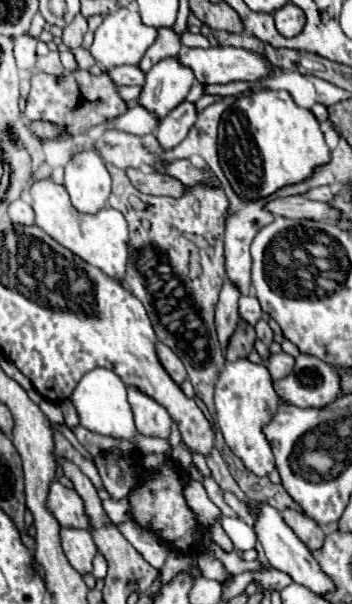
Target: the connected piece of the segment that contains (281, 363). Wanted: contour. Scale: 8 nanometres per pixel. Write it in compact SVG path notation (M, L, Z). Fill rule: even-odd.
M285 352L271 354L271 358L267 362L267 368L269 368L269 374L271 374L273 382L289 376L293 372L293 364L295 364L295 360L289 354L285 354Z

